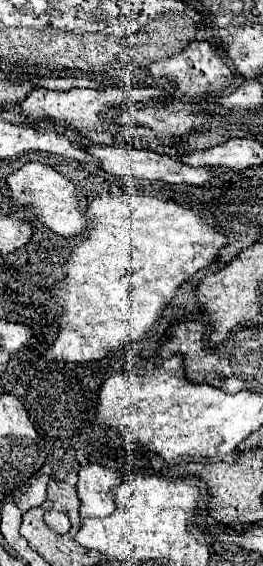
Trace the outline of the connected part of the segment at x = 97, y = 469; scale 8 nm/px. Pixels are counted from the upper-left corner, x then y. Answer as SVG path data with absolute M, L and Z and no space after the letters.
M91 464L79 470L79 500L81 500L81 516L95 516L95 518L103 518L109 516L109 512L113 512L115 504L113 504L113 496L111 496L111 486L119 484L121 478L101 466L101 464Z

